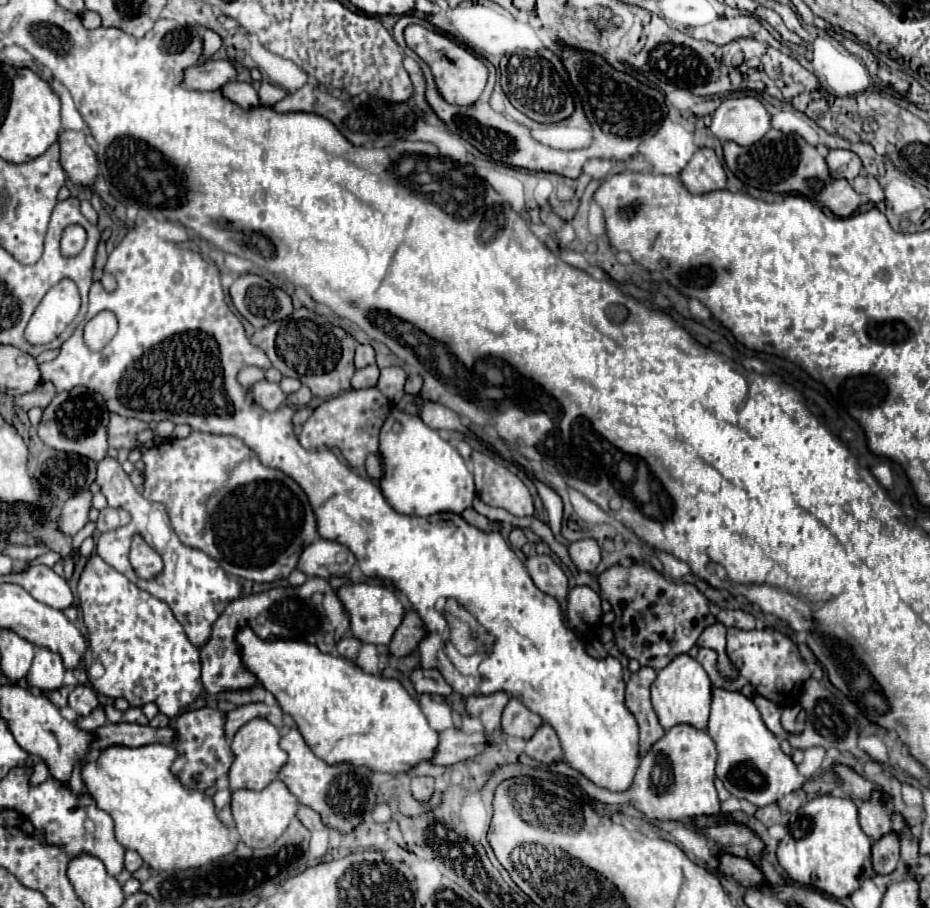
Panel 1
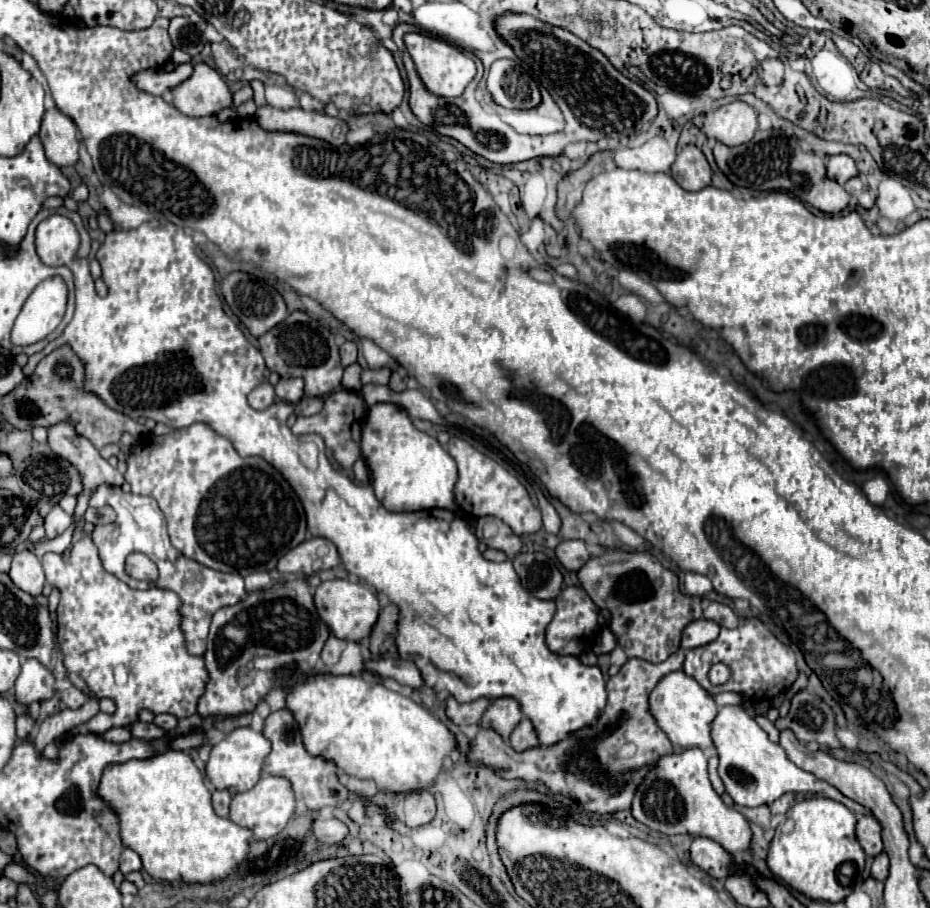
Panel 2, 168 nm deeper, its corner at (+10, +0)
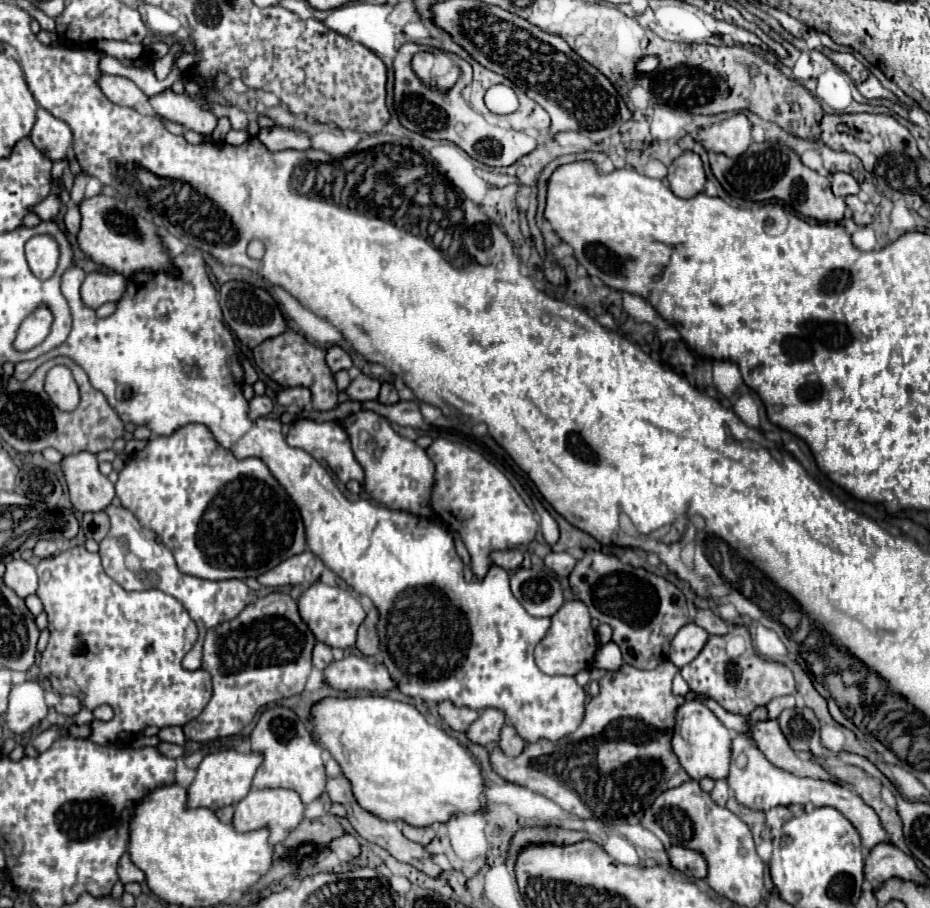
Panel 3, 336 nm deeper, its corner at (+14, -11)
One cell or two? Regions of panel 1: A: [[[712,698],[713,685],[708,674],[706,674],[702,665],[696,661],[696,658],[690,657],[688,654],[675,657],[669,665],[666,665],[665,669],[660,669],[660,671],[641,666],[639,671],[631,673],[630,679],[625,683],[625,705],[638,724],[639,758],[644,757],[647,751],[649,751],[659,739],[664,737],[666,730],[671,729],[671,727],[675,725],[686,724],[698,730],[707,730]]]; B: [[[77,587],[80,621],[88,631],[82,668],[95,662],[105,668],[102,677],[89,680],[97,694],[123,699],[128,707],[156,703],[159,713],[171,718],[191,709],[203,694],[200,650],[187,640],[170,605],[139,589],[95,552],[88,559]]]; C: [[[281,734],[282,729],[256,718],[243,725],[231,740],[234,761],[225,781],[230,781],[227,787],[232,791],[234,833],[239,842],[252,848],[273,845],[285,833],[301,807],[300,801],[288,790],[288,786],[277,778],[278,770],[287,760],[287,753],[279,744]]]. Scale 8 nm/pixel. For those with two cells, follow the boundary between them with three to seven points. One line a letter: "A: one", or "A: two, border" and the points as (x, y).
A: two, border (657, 671), (656, 677), (650, 685), (650, 701), (659, 724), (665, 730)
B: one
C: two, border (276, 778), (259, 790), (238, 788), (232, 792)

